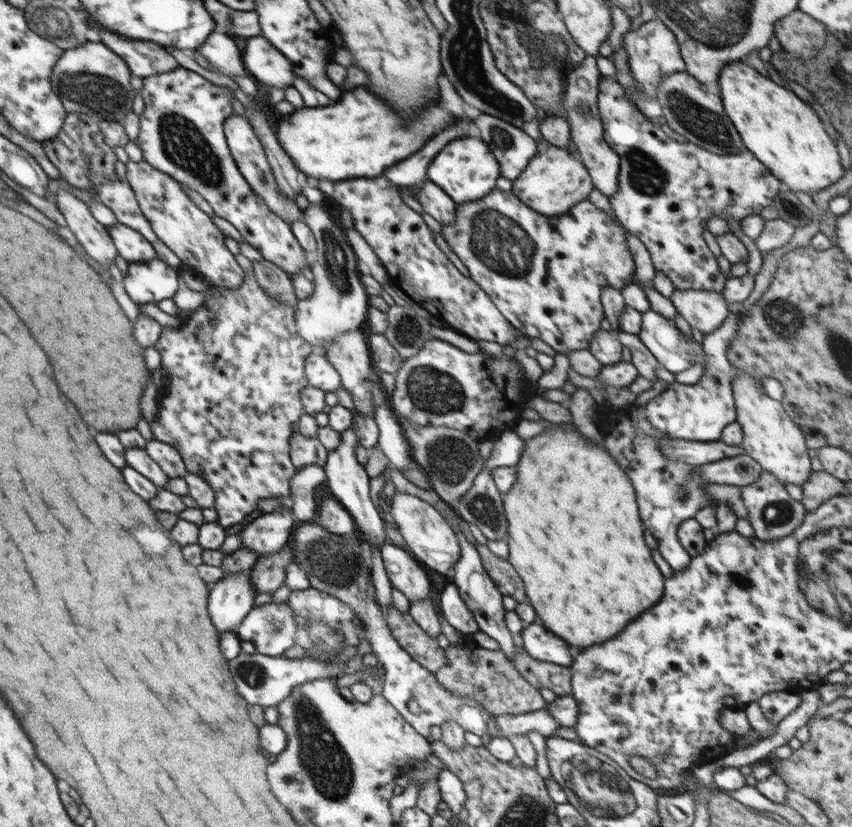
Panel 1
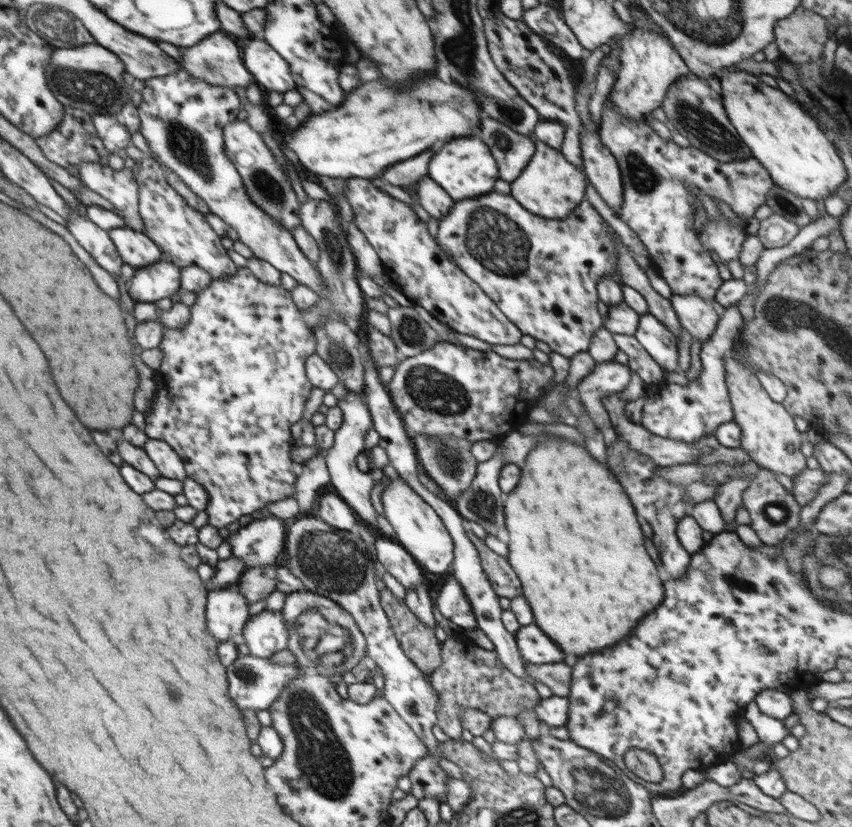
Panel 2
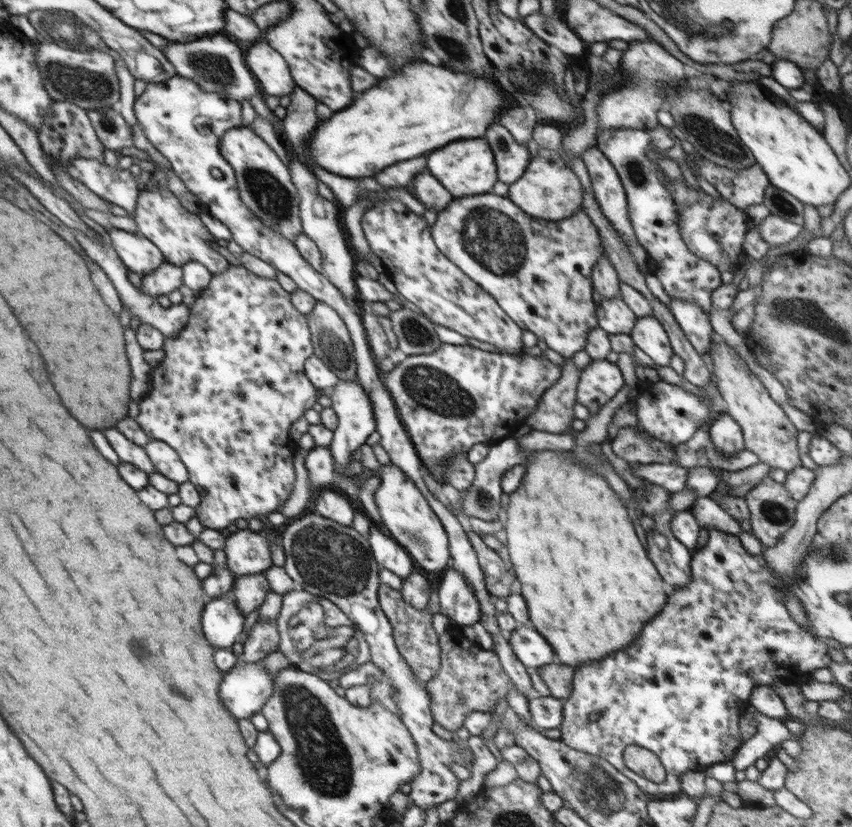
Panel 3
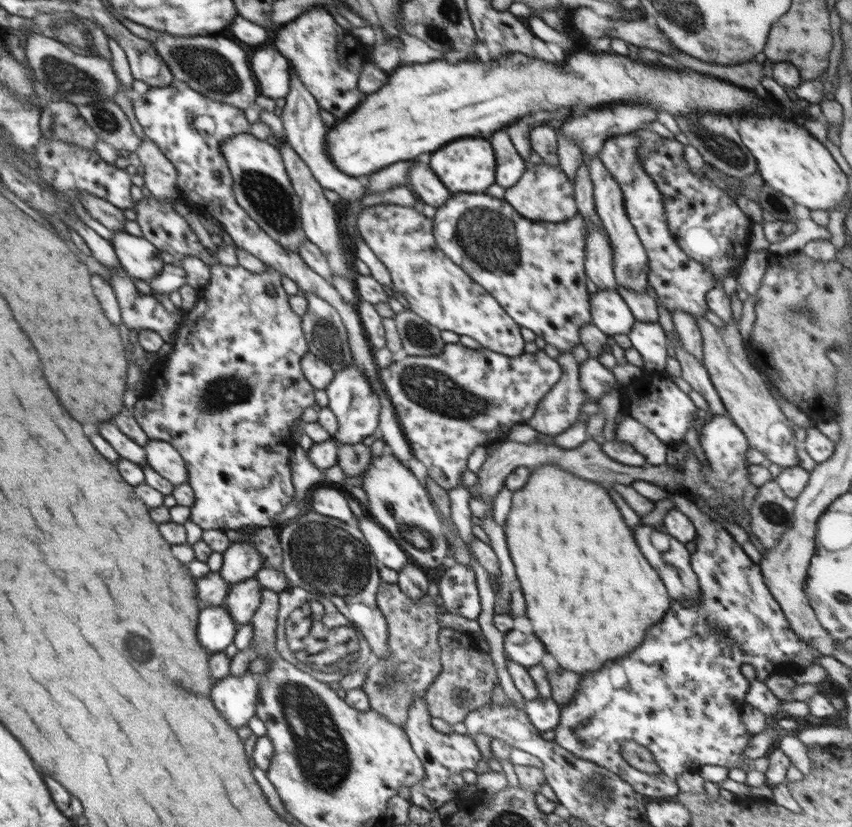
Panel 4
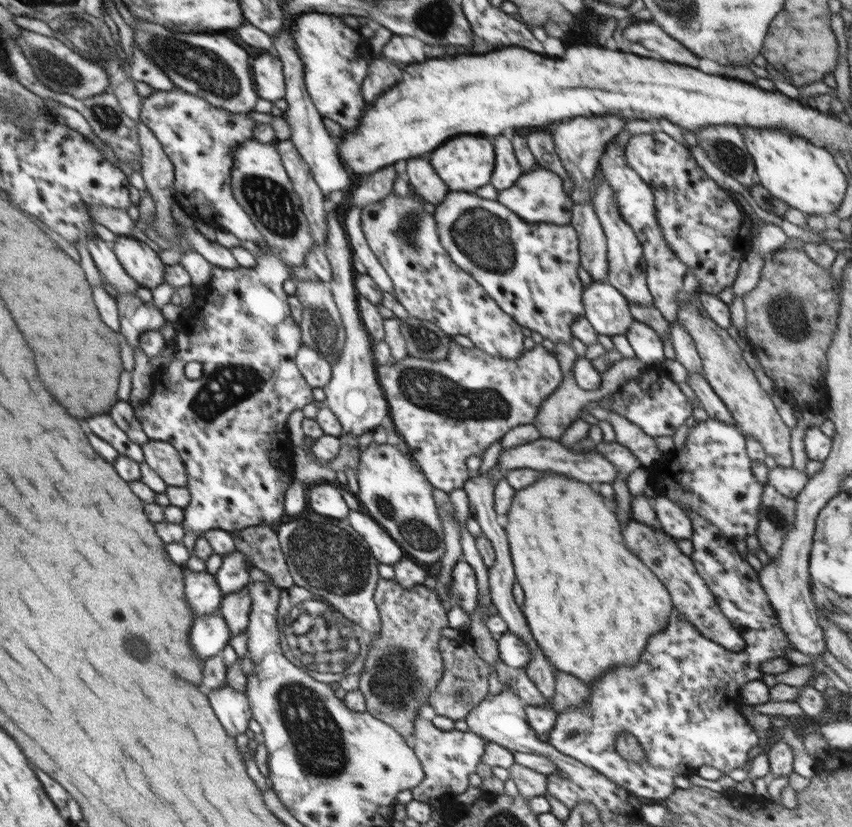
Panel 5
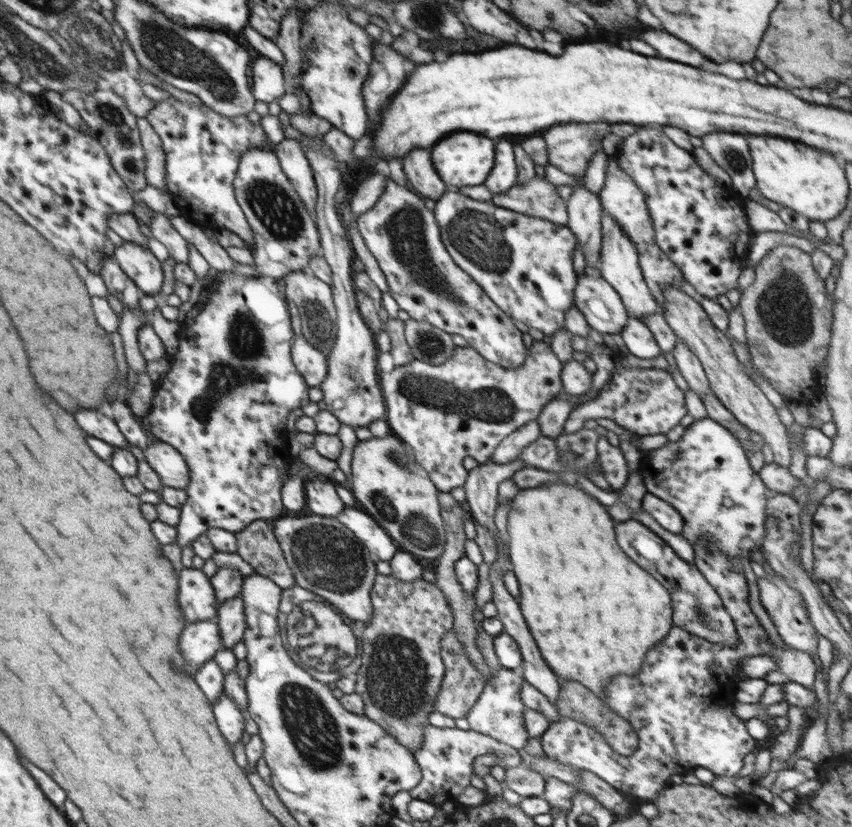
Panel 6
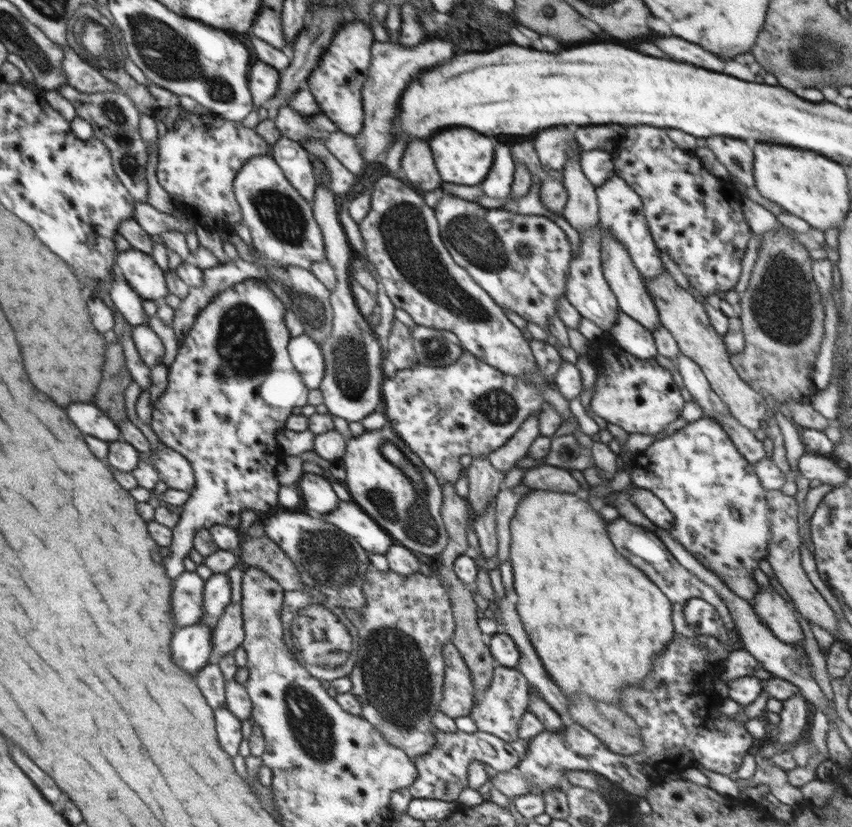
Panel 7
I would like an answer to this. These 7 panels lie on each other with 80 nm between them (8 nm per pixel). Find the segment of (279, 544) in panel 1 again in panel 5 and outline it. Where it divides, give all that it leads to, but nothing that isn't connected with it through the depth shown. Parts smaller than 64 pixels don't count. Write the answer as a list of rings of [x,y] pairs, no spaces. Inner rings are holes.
[[[236,550],[223,555],[223,563],[216,572],[217,585],[224,596],[231,592],[239,591],[251,582],[251,576],[247,568],[251,567],[249,558]]]

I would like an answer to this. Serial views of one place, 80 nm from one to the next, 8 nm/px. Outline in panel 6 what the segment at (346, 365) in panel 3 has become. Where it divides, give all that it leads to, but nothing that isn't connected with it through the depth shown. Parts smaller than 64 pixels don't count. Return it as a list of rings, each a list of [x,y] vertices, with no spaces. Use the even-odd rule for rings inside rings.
[[[308,270],[294,271],[294,273],[284,276],[284,282],[286,300],[293,301],[303,311],[304,327],[301,334],[314,348],[321,350],[328,357],[337,337],[337,312],[333,303],[331,287],[310,274]]]

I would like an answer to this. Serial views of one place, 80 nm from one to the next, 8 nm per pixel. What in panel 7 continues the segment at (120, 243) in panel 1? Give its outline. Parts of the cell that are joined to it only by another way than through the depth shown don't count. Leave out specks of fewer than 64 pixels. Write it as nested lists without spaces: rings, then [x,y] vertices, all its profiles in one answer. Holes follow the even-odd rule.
[[[131,248],[118,251],[116,260],[117,271],[144,300],[155,301],[169,294],[165,273],[149,254]]]

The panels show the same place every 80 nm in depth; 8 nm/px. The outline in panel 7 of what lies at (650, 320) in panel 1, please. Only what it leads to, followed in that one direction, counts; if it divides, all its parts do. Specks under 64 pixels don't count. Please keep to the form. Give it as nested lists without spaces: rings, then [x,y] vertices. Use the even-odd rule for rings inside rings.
[[[621,311],[619,320],[616,321],[609,332],[614,338],[615,346],[620,346],[620,348],[638,359],[654,359],[659,353],[653,332]]]

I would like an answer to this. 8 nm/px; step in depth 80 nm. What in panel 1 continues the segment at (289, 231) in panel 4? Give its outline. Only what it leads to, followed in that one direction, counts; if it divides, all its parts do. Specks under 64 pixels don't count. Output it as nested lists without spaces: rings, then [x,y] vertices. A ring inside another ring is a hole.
[[[232,113],[228,118],[225,118],[223,122],[223,132],[230,154],[234,162],[236,162],[240,174],[242,174],[244,180],[252,187],[254,194],[260,196],[260,198],[266,202],[266,206],[270,208],[270,212],[274,212],[276,216],[285,220],[290,225],[294,221],[303,218],[303,212],[298,208],[296,202],[290,201],[288,197],[284,197],[284,195],[280,193],[278,183],[276,183],[276,179],[274,179],[274,173],[272,173],[272,169],[270,169],[264,147],[262,147],[258,136],[256,136],[255,130],[252,129],[250,121],[246,117]]]

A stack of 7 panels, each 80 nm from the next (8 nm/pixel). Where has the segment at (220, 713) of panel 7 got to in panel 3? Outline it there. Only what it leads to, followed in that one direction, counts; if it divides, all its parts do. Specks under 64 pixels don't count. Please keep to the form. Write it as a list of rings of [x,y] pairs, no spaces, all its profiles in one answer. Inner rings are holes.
[[[240,659],[223,674],[220,698],[236,720],[254,716],[274,692],[274,673],[266,672],[262,661]]]

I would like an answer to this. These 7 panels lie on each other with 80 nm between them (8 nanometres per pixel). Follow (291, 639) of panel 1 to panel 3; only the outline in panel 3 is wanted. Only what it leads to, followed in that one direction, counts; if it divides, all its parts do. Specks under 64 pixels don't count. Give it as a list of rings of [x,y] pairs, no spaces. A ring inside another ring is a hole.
[[[276,621],[254,624],[254,628],[250,628],[250,633],[248,633],[248,640],[243,644],[243,661],[262,661],[271,653],[276,652],[278,645],[280,645],[280,636],[278,636]]]

